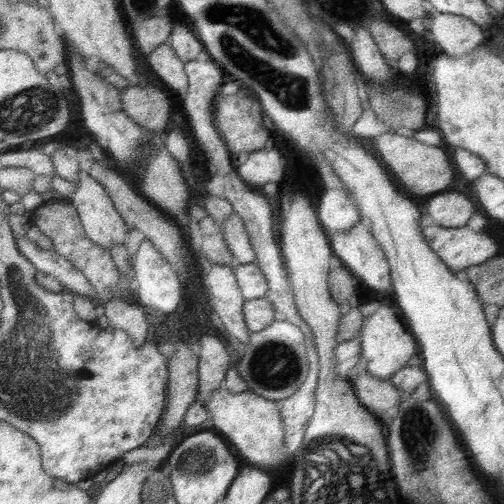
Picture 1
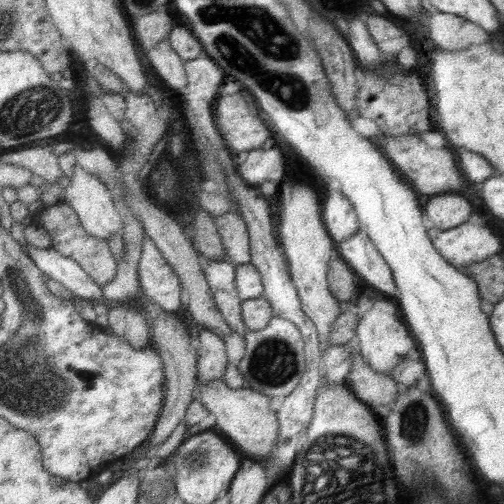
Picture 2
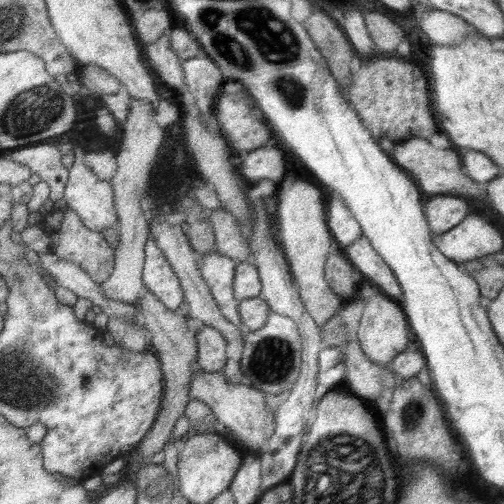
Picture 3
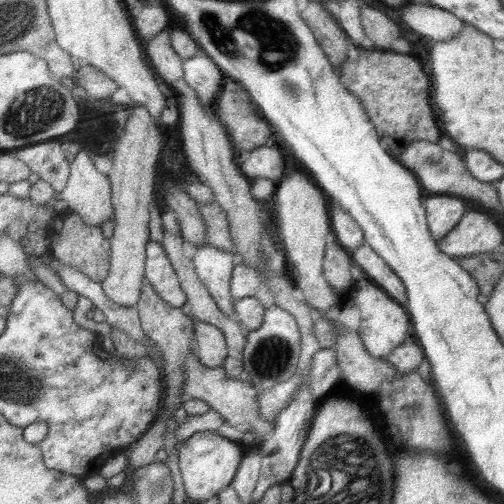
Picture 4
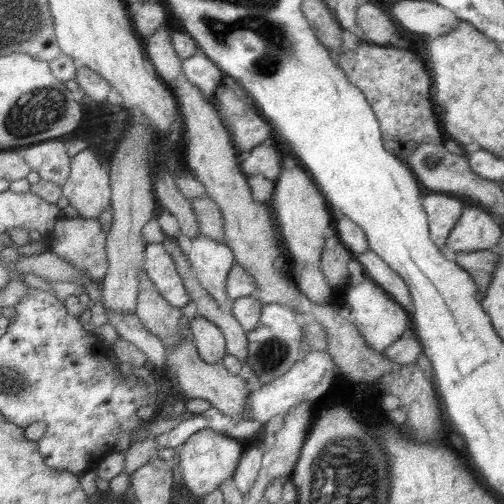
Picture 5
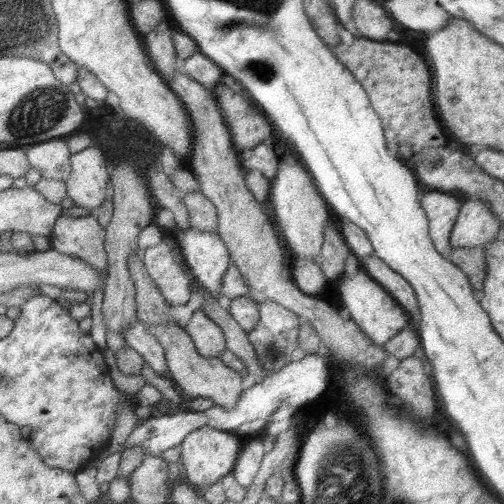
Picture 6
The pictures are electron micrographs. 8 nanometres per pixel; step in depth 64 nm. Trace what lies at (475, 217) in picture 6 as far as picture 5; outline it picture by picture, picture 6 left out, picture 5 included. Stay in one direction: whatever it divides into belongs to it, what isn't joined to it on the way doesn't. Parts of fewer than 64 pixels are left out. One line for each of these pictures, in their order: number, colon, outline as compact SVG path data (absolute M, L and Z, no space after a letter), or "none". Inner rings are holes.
5: M465 206L463 214L455 222L449 232L445 246L457 252L475 252L475 250L493 250L501 236L501 228L495 224L495 216L491 220L491 212L487 208L471 208Z

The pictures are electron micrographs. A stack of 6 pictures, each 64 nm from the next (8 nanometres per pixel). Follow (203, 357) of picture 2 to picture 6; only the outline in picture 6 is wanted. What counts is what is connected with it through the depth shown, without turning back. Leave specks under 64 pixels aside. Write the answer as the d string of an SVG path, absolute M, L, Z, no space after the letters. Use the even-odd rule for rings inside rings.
M195 310L195 314L189 318L183 330L193 338L195 348L201 356L219 358L227 350L223 330L211 318L207 318L203 310Z

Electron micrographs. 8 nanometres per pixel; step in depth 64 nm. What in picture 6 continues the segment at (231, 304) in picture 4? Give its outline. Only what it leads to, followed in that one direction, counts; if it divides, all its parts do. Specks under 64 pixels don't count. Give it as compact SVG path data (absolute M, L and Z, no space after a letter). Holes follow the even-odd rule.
M179 230L183 238L181 254L185 264L191 268L195 280L211 294L215 300L221 296L221 278L231 266L231 254L217 232L201 230Z

